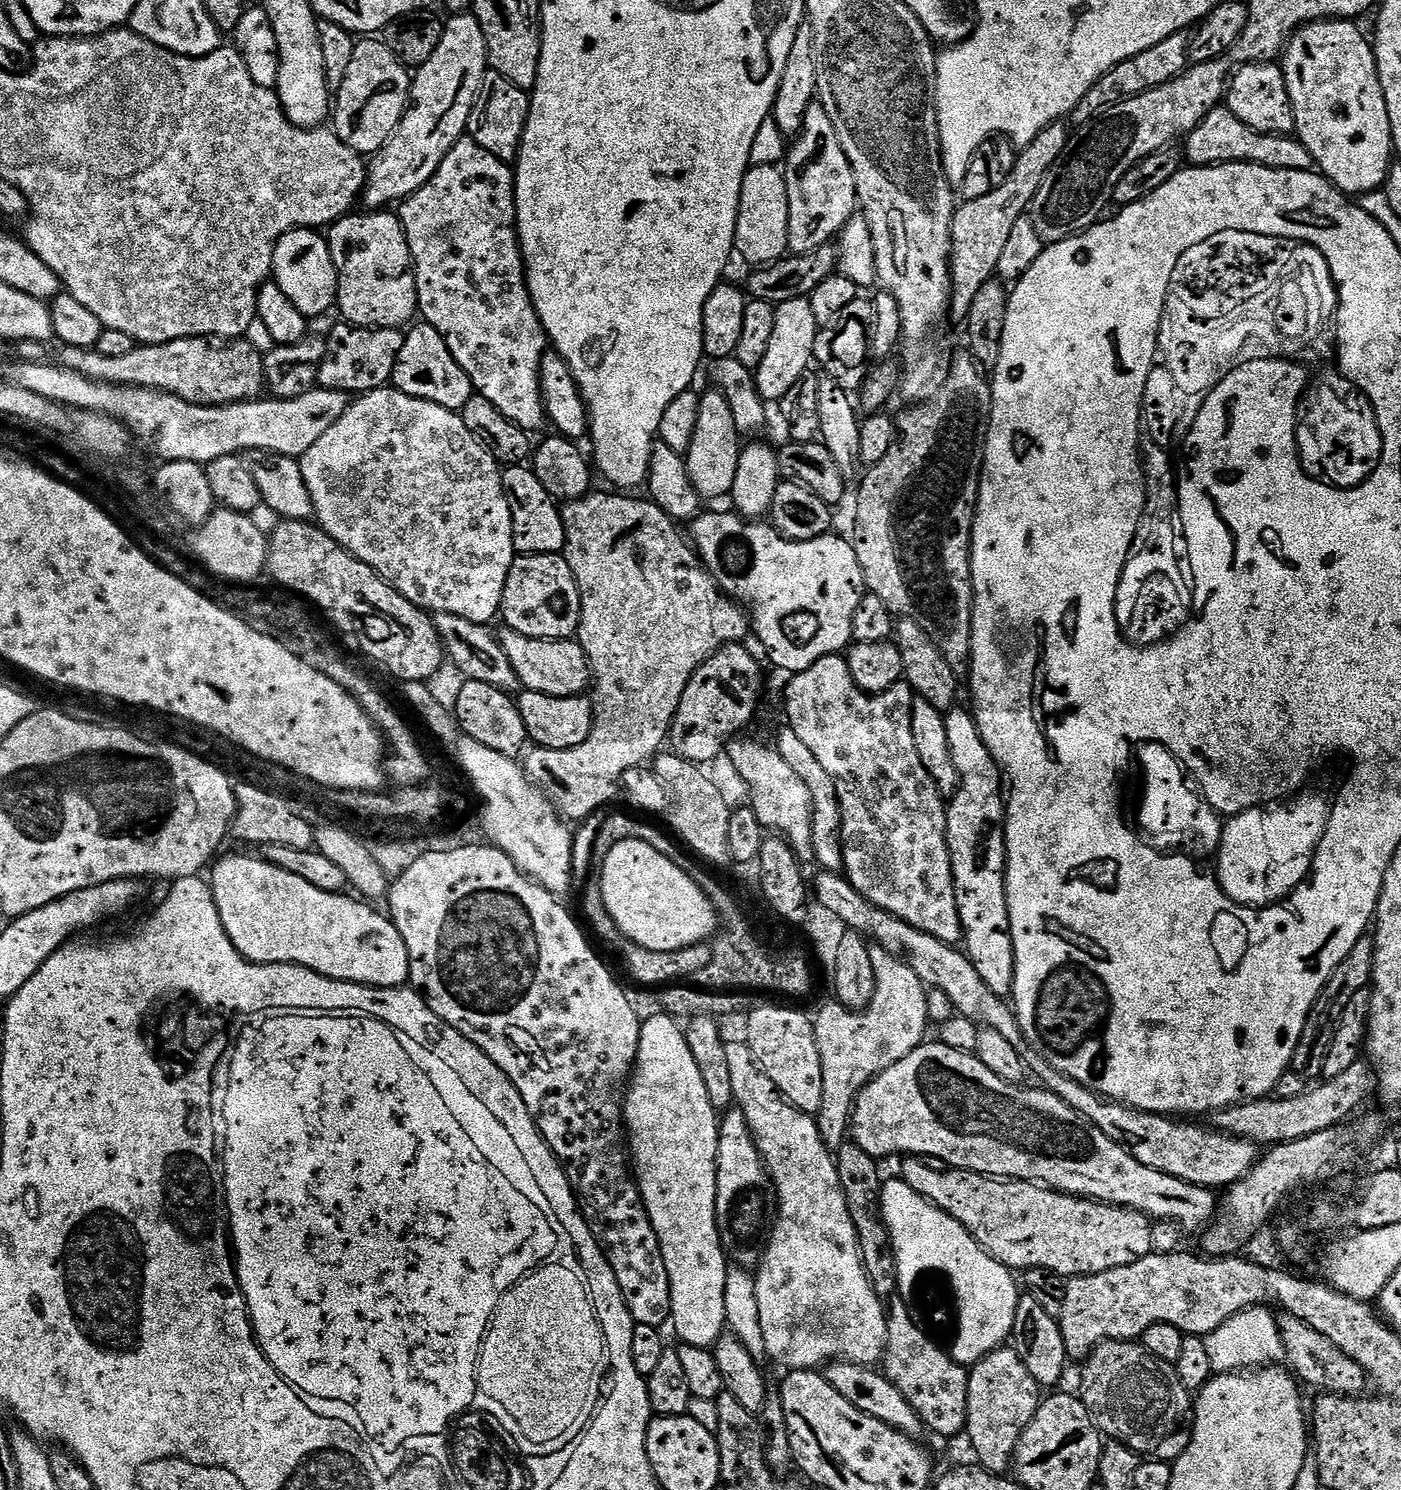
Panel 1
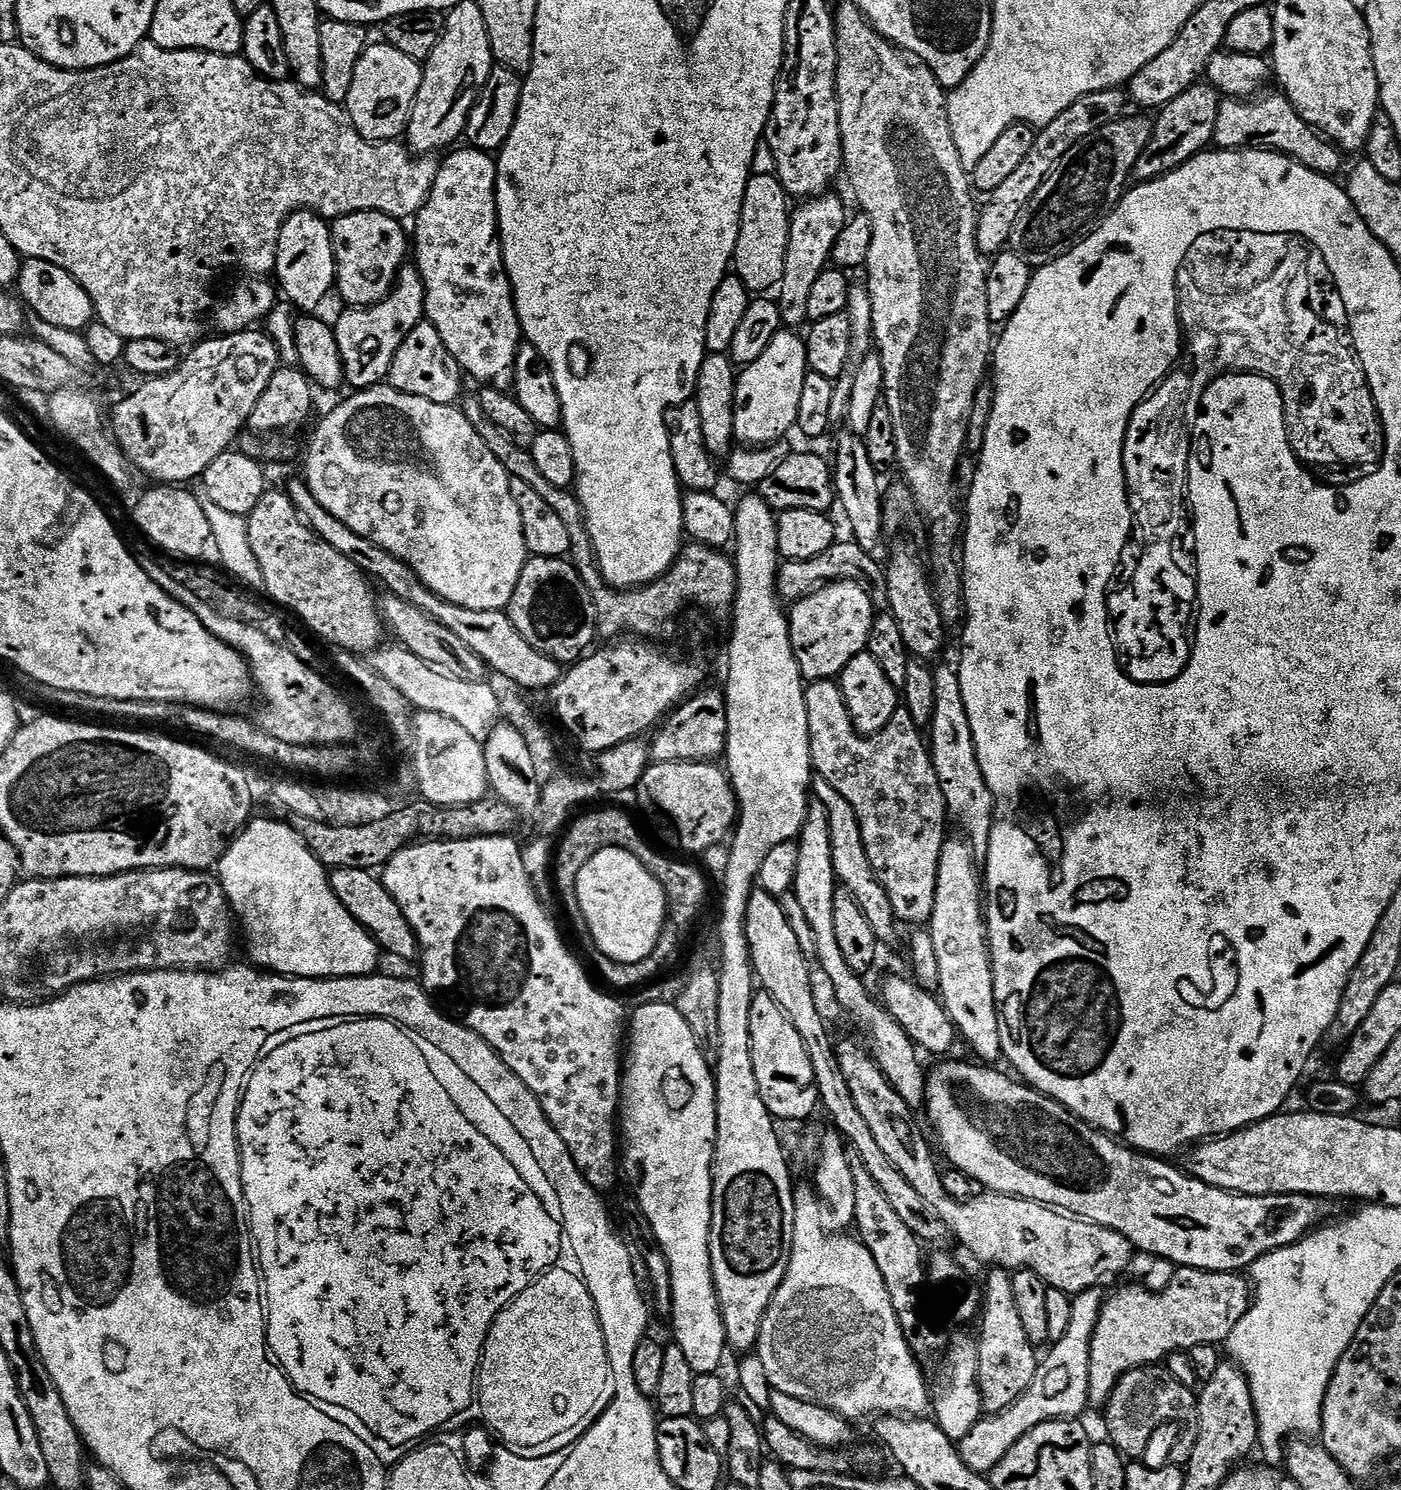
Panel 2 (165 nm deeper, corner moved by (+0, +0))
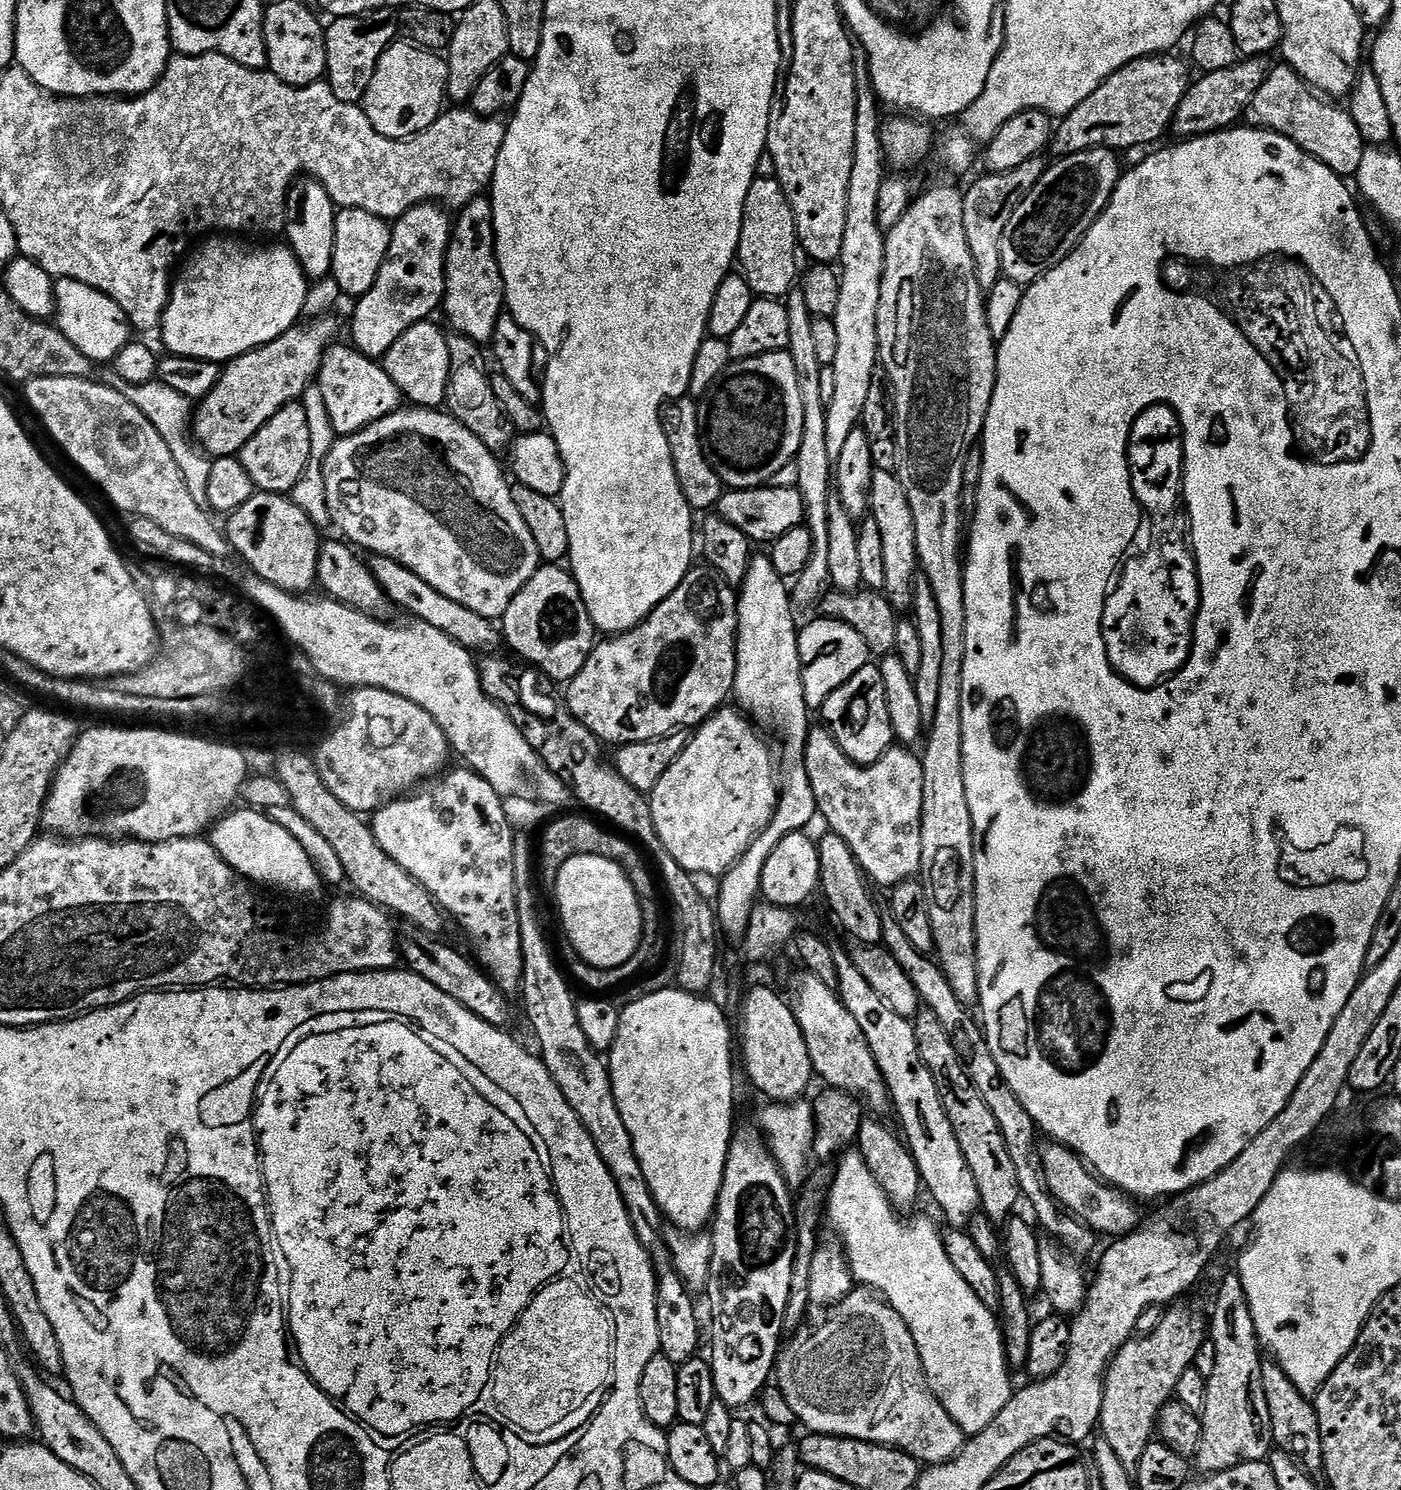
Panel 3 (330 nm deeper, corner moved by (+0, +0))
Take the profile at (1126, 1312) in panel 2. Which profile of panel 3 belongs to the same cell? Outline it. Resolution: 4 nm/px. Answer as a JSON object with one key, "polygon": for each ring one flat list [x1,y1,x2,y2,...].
{"polygon":[[1180,1302,1165,1311,1158,1330,1154,1330,1148,1336,1137,1335,1127,1340,1118,1350,1116,1357,1112,1359,1112,1364,1108,1367,1107,1378,1104,1379,1102,1414,1098,1428,1102,1433,1102,1438,1110,1442,1114,1454,1118,1454,1119,1460,1128,1469,1135,1469,1140,1463,1142,1454,1146,1454,1146,1446,1153,1443,1158,1432,1161,1410,1175,1397,1178,1378,1182,1378,1182,1374,1186,1374,1186,1370,1195,1365,1198,1350,1205,1342,1205,1313,1203,1316,1198,1309,1187,1308,1184,1302]]}

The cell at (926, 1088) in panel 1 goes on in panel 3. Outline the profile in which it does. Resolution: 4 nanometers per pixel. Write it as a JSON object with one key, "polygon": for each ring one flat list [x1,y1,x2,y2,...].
{"polygon":[[1049,1143,1040,1154,1040,1167,1044,1169,1046,1186,1052,1197,1064,1205,1068,1211,1079,1216,1084,1223,1098,1234,1104,1232,1108,1238,1123,1238,1135,1232,1141,1223,1142,1215,1136,1207,1137,1201,1126,1192,1104,1183,1076,1153,1065,1148,1063,1144]]}

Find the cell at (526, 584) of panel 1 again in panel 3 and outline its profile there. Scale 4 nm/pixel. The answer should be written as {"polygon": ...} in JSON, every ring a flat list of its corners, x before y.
{"polygon":[[545,563,518,590,502,617,502,636,521,656,517,656,521,661,539,670,549,681,570,682,586,666,586,658,590,658,598,643,598,633,586,610,582,590,578,590,578,582,567,567,560,567,564,566]]}

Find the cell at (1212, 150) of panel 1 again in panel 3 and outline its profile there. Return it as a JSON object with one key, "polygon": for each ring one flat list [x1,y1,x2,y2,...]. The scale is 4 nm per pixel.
{"polygon":[[1277,64,1277,68,1275,65,1269,71,1266,82,1262,82,1258,94,1254,94,1244,110,1243,119,1247,127,1282,134,1306,154,1330,166,1334,174,1345,178,1355,177,1358,166,1362,166,1362,154,1366,151,1366,145,1362,134,1358,134,1358,126,1354,126,1354,118,1348,113,1347,107,1340,105,1339,108,1336,105,1339,103,1325,98,1288,64]]}

